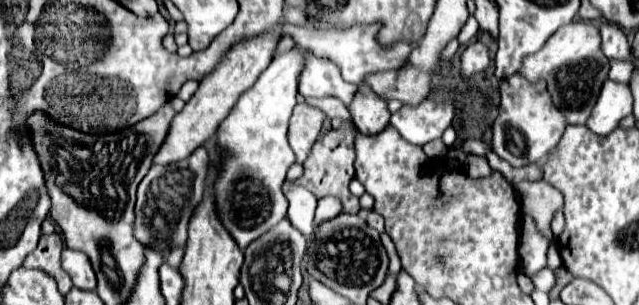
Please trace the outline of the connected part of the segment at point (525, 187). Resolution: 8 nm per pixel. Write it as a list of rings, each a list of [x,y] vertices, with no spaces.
[[[544,180],[520,182],[516,184],[516,194],[524,214],[532,216],[536,222],[536,228],[548,238],[548,242],[556,242],[550,230],[550,222],[554,212],[564,204],[562,194],[548,186]]]

